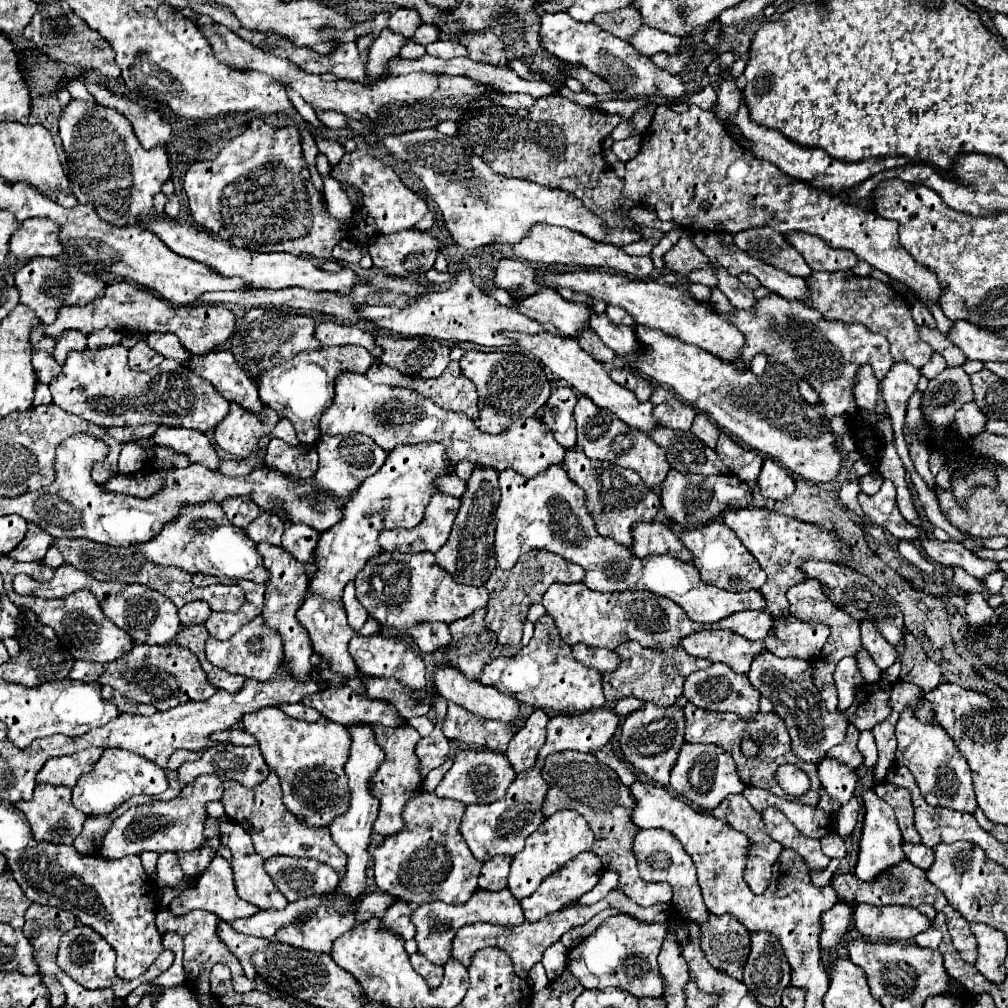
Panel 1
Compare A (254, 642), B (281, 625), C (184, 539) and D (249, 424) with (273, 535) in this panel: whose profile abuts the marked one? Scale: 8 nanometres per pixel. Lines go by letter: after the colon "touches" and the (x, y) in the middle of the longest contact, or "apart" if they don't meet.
A: apart
B: touches (269, 543)
C: touches (249, 538)
D: apart

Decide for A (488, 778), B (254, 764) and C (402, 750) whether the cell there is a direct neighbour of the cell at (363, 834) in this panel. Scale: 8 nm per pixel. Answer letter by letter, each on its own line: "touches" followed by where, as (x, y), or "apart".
A: apart
B: apart
C: touches (372, 777)

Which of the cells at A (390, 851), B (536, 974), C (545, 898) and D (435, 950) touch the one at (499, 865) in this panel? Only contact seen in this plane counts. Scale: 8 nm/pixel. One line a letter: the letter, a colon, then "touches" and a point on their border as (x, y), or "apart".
A: touches (478, 875)
B: apart
C: apart
D: touches (492, 890)

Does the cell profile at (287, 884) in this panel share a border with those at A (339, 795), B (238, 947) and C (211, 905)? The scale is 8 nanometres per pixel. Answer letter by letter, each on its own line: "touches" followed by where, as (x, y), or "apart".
A: apart
B: apart
C: apart

